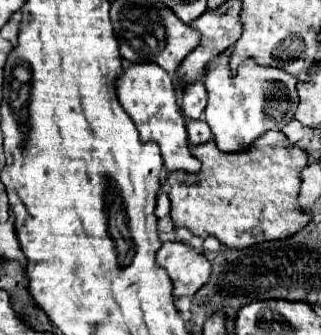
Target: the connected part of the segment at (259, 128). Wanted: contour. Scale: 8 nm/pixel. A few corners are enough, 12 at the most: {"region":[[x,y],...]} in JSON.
{"region":[[216,57],[204,85],[218,149],[242,153],[290,123],[296,77]]}

